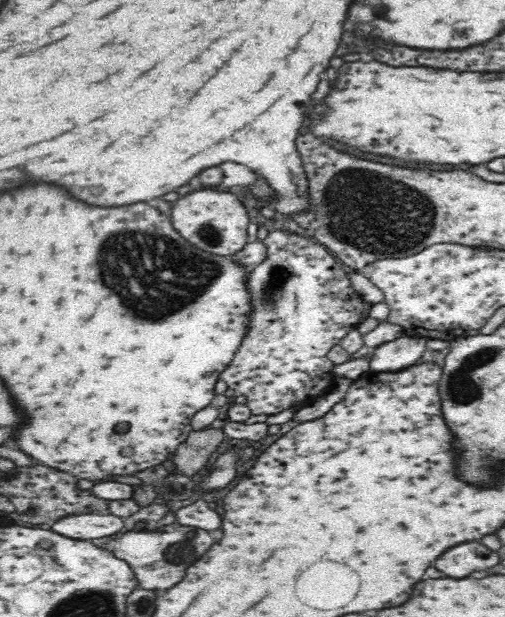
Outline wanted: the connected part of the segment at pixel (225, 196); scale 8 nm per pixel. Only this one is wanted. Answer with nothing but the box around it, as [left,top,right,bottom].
[172,189,251,257]

